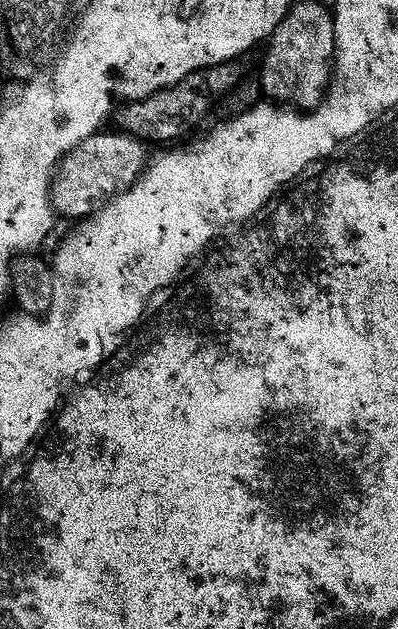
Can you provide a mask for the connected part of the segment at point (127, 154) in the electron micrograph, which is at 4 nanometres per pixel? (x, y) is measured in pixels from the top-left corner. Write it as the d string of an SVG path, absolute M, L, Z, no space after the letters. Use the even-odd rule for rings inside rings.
M125 132L106 133L88 136L75 150L62 157L50 184L50 204L61 217L63 214L66 218L81 220L142 177L148 165L147 143Z

